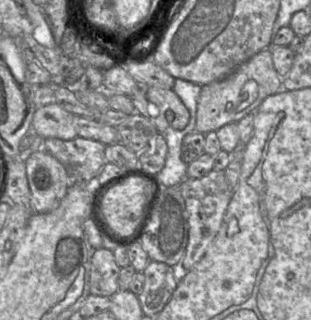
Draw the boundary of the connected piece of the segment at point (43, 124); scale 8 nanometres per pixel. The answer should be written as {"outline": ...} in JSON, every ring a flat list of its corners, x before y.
{"outline":[[58,103,39,107,33,116,31,132,35,132,45,139,72,140,78,137,73,126,74,116]]}

